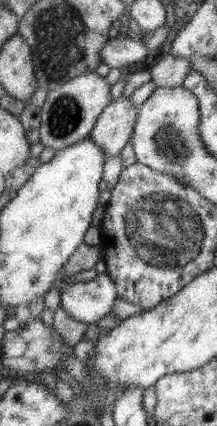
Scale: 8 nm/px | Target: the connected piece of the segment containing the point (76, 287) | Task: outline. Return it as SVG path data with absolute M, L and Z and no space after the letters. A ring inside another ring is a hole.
M98 273L89 282L66 284L61 291L59 306L73 319L88 325L102 320L118 297L112 279L107 273Z

